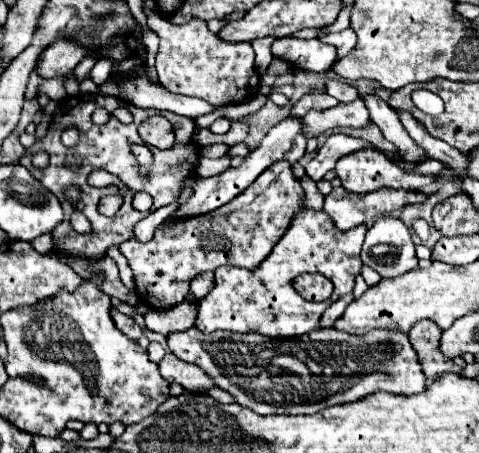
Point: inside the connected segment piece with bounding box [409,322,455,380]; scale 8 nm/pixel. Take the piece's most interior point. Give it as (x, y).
(424, 337)

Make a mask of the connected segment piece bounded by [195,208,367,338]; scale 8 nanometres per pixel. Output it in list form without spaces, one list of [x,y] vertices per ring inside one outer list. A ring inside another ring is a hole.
[[[303,208],[299,216],[295,216],[295,220],[291,222],[287,234],[255,270],[237,266],[223,266],[215,270],[215,288],[205,300],[201,300],[195,326],[201,332],[259,332],[279,338],[303,336],[311,332],[319,326],[323,310],[331,302],[353,290],[353,278],[363,266],[359,252],[365,232],[365,226],[341,232],[323,210],[317,212]],[[301,273],[320,273],[327,276],[335,286],[331,298],[325,302],[309,302],[301,298],[292,284]]]

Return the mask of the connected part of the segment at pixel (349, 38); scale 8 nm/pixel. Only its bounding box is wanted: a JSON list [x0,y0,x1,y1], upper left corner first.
[321,28,357,58]

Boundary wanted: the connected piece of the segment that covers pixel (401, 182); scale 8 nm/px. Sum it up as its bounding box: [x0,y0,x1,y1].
[335,148,441,194]

